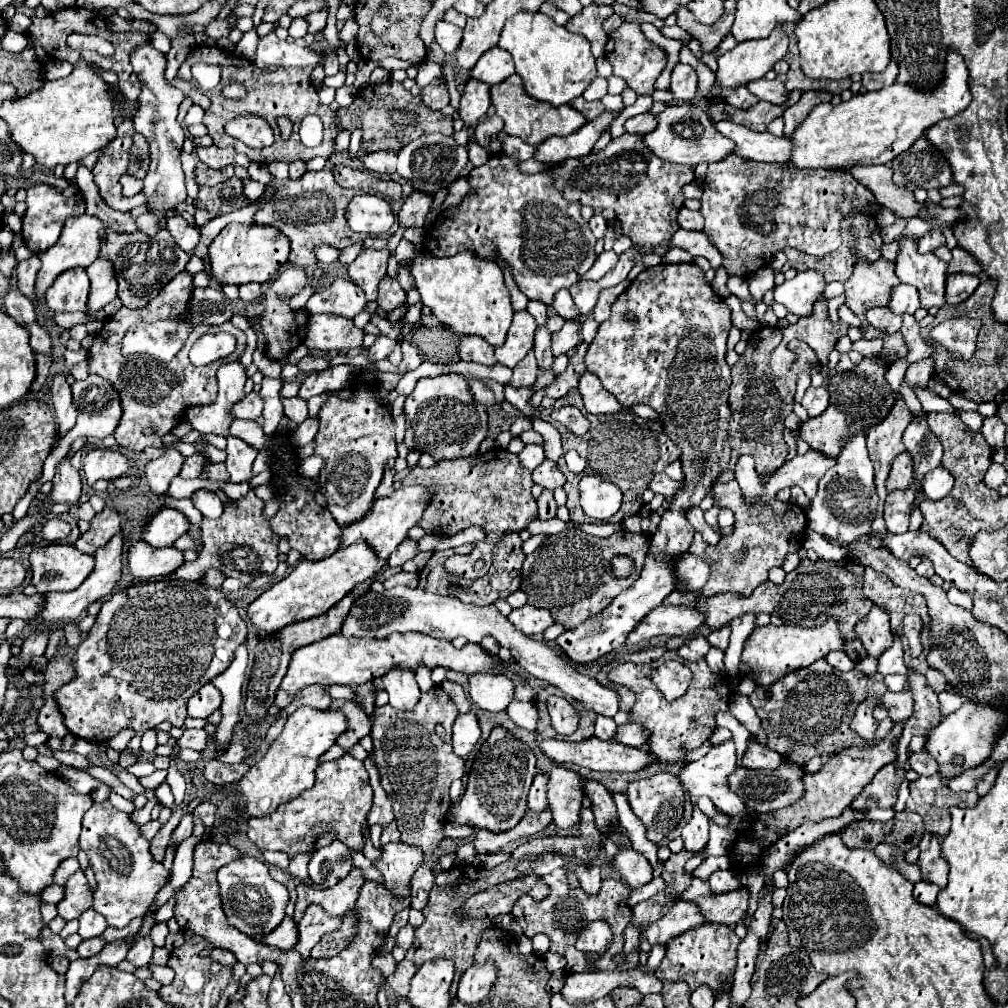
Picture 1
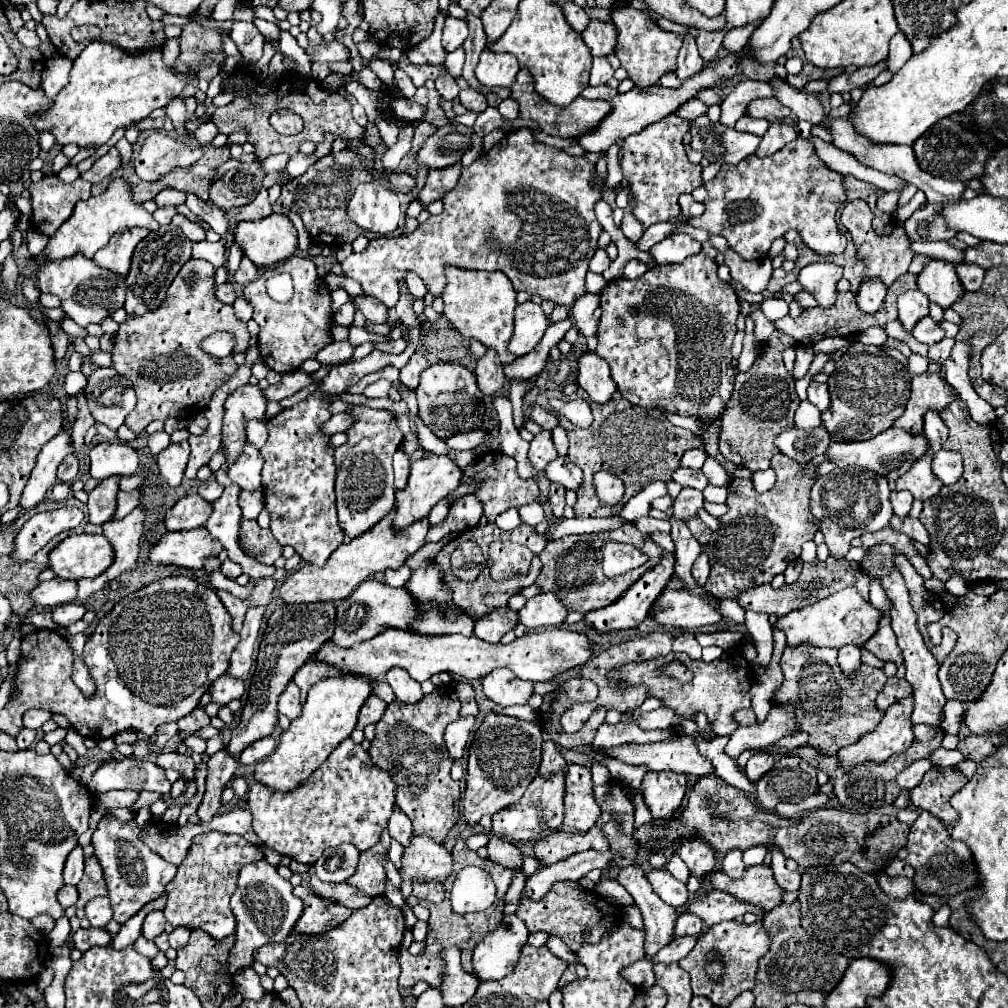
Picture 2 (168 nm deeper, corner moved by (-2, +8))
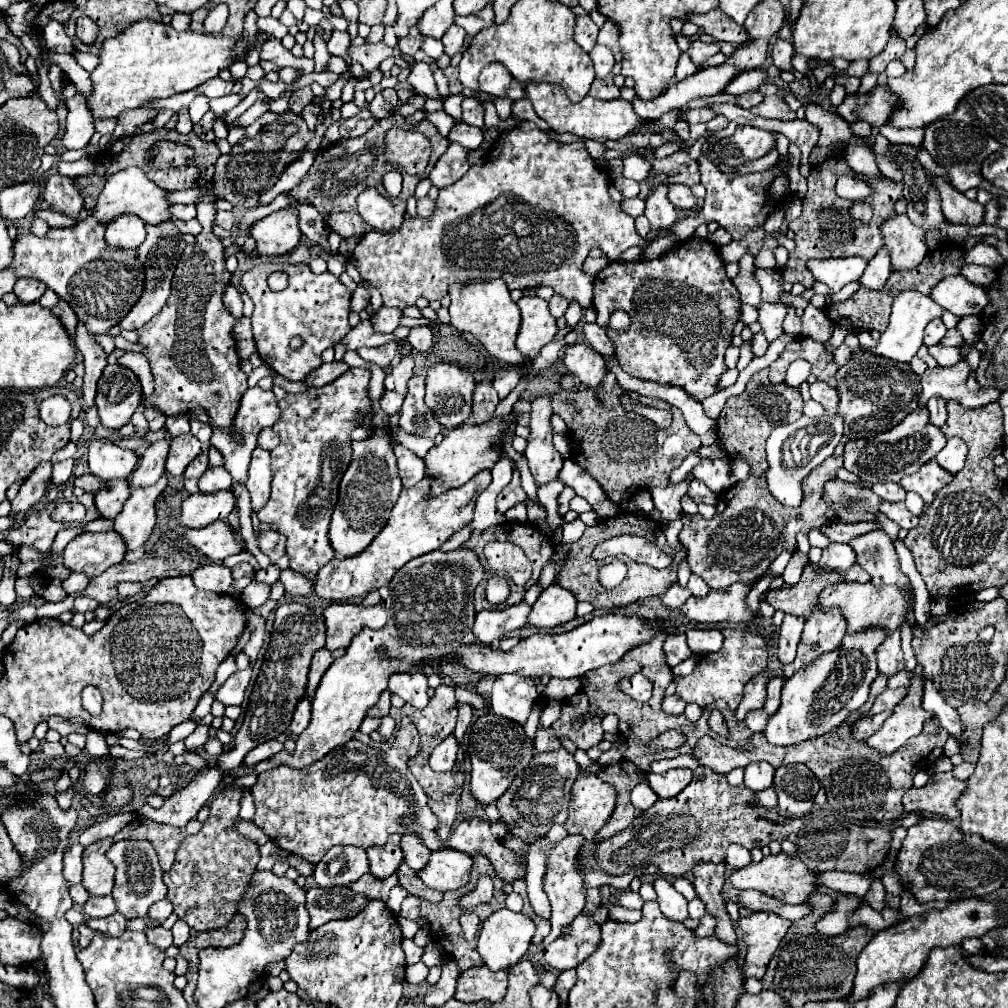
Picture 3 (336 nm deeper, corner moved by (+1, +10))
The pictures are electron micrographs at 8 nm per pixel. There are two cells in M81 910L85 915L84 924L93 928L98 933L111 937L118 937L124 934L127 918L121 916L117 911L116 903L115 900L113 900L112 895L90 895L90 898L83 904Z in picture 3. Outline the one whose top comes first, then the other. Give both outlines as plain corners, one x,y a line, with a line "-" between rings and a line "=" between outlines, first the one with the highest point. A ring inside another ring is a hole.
90,895
81,910
85,917
104,918
116,912
117,907
112,895
=
118,911
104,918
84,917
84,924
105,936
118,937
125,932
127,918

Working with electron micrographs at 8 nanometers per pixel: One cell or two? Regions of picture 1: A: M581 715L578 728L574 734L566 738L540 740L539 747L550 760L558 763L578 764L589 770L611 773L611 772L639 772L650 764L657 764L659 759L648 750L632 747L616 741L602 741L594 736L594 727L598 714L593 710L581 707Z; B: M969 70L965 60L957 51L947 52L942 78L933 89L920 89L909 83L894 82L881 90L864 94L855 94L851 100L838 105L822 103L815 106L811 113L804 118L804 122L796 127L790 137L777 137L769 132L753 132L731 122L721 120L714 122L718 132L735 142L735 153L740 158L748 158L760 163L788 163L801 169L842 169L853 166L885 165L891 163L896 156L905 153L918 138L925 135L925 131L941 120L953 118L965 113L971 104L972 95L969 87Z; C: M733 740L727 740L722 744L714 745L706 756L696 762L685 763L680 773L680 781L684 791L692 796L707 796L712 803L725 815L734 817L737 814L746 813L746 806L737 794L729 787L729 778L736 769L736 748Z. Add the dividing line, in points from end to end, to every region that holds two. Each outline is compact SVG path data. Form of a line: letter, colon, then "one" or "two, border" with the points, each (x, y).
A: two, border (593, 736), (576, 741), (564, 738)
B: two, border (790, 137), (793, 147), (788, 163)
C: one

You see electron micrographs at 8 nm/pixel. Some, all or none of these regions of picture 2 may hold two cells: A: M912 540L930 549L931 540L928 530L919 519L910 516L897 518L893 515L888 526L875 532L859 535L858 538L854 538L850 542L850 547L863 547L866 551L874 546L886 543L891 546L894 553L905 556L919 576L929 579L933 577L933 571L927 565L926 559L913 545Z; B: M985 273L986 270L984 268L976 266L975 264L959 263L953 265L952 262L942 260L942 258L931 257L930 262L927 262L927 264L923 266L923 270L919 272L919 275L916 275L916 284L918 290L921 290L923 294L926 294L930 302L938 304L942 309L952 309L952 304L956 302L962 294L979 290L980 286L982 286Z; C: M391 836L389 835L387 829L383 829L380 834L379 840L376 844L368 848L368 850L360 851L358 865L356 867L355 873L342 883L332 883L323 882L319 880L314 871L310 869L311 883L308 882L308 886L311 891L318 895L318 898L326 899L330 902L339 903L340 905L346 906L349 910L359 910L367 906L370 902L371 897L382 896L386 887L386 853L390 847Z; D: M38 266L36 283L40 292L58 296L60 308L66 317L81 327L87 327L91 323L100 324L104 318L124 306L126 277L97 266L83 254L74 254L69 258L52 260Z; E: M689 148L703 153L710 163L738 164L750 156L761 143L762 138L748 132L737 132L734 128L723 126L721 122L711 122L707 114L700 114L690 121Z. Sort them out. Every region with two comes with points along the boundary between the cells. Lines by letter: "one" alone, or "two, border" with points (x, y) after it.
A: two, border (889, 525), (895, 531), (905, 533), (912, 539)
B: two, border (955, 265), (956, 275), (966, 291)
C: two, border (345, 882), (353, 885), (370, 897)
D: one
E: one

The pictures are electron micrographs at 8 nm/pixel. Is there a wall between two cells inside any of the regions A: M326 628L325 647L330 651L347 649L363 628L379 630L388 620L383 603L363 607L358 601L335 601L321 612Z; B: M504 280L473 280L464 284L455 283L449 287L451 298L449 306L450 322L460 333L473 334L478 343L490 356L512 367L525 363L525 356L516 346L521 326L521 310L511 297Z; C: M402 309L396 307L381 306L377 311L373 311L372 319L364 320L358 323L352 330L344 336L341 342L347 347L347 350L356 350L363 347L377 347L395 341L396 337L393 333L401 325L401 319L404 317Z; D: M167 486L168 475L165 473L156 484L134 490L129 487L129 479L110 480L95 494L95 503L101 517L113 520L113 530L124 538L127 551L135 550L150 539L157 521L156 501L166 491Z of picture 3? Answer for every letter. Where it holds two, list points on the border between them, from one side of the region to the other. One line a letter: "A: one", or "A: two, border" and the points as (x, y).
A: one
B: one
C: two, border (372, 319), (370, 321), (371, 325), (377, 331), (392, 333)
D: two, border (131, 490), (124, 501), (122, 509), (113, 519)

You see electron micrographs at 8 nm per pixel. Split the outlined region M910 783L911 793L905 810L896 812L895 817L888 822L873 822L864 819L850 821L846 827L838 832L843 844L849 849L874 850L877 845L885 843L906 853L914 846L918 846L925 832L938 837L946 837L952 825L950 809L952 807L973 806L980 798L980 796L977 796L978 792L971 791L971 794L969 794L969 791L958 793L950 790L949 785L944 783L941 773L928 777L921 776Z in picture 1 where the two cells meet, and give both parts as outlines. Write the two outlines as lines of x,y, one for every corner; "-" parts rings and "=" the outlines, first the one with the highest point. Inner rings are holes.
941,773
921,776
910,782
910,794
906,809
921,815
926,832
938,837
949,834
952,819
952,807
973,806
980,796
978,792
955,792
944,783
=
907,809
894,816
888,822
853,820
838,834
849,849
874,850
877,845
885,843
906,853
918,846
926,828
921,815

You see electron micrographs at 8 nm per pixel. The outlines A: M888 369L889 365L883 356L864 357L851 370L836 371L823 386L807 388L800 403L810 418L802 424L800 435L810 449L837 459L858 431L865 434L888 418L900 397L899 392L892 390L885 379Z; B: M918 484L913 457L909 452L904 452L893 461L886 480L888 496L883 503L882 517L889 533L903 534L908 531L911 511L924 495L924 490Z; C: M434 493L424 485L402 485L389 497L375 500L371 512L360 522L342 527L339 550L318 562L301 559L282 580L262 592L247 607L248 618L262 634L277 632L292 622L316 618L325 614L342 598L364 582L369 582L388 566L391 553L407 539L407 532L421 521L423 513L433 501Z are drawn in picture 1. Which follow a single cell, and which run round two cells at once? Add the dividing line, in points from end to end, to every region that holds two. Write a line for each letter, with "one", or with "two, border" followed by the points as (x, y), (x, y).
A: two, border (826, 383), (829, 403), (820, 414), (810, 417)
B: two, border (888, 492), (894, 489), (906, 489), (914, 486), (919, 497)
C: two, border (340, 547), (363, 538), (379, 557), (387, 559)

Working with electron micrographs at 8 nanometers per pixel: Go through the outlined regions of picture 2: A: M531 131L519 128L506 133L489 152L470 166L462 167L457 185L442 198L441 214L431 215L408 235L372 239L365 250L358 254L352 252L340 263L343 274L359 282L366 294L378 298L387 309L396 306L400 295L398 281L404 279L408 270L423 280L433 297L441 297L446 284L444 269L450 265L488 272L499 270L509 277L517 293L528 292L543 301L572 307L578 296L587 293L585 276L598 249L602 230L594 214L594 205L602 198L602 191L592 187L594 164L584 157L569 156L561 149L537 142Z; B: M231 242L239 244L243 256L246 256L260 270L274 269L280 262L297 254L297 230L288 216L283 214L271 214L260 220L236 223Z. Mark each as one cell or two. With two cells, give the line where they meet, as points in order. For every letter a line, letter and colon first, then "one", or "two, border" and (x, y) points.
A: one
B: one

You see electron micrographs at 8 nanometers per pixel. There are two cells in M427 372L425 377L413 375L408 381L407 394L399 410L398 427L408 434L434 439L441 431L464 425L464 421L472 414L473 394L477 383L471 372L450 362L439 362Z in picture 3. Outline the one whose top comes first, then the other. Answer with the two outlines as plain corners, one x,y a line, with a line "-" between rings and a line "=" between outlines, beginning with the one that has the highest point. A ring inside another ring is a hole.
439,362
428,369
425,376
425,403
434,412
437,422
449,430
464,425
464,421
472,414
473,394
477,383
475,377
468,370
450,364
=
413,375
408,381
407,394
399,410
399,428
408,434
436,438
444,428
425,403
425,377

